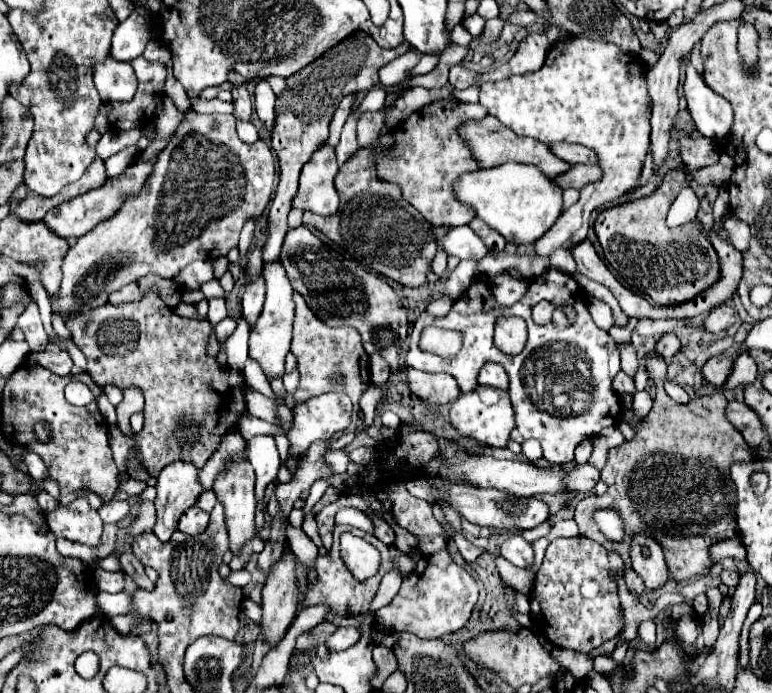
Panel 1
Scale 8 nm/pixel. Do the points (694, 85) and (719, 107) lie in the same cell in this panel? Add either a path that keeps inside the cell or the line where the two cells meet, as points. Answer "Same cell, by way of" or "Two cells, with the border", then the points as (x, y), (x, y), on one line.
Same cell, by way of (709, 96)

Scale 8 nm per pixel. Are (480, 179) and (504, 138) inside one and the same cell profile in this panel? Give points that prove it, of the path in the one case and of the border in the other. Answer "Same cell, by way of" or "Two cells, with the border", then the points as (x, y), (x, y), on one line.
Two cells, with the border (478, 169), (494, 168), (501, 164), (518, 162), (536, 166), (543, 174), (553, 179)

